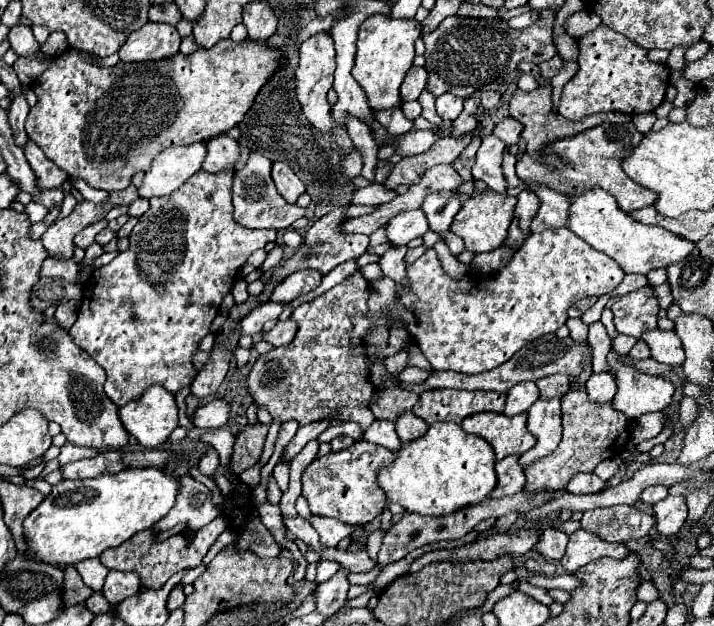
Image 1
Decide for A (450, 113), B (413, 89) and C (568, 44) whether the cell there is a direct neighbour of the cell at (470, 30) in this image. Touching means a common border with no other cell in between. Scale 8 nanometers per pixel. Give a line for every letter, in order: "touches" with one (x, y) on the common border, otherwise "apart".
A: touches (451, 93)
B: touches (427, 76)
C: touches (554, 43)

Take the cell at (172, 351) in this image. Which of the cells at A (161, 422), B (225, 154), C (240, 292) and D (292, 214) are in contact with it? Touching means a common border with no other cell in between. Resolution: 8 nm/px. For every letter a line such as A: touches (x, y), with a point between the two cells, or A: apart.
A: touches (148, 387)
B: touches (216, 171)
C: touches (232, 283)
D: touches (232, 210)

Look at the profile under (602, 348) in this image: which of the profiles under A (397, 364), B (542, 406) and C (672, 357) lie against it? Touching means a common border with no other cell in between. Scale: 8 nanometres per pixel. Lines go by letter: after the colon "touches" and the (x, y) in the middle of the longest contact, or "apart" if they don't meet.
A: apart
B: apart
C: apart

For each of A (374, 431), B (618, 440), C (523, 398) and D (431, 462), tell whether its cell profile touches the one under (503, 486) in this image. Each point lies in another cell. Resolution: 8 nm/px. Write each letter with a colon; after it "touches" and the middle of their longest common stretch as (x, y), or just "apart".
A: apart
B: touches (524, 478)
C: apart
D: touches (495, 479)

